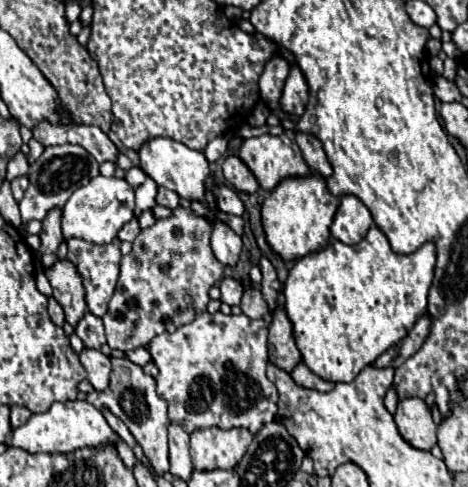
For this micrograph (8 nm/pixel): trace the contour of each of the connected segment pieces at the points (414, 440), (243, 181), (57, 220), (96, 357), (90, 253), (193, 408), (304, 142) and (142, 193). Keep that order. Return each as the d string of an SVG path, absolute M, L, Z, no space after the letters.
M419 397L399 401L395 425L401 437L415 449L431 451L431 447L437 443L437 425L433 423L425 401Z
M229 155L225 161L223 161L223 175L225 179L239 191L245 191L245 193L255 193L259 189L259 183L257 179L253 177L253 173L249 171L249 167L235 155Z
M53 209L49 211L49 215L43 219L43 231L41 231L41 265L47 271L49 267L53 267L59 259L57 259L57 249L59 243L63 241L61 237L61 211Z
M83 349L81 355L81 365L87 371L87 381L93 385L95 391L105 391L109 385L109 373L111 373L111 361L107 355L95 349Z
M69 239L69 241L67 241L67 247L69 247L67 261L71 261L71 263L75 265L77 273L81 275L83 287L85 287L87 307L89 307L89 311L91 311L93 315L97 315L97 317L103 317L103 315L107 313L107 303L109 303L111 293L115 291L115 285L117 285L119 261L121 261L119 245L121 245L119 239L113 239L113 241L107 243L107 245L93 245L93 243L87 243L87 241L81 241L81 239Z
M201 313L189 325L181 325L175 333L161 333L155 337L147 349L155 367L159 369L157 395L169 403L171 423L181 425L187 433L205 427L235 429L245 427L257 433L265 423L271 423L277 413L277 389L267 379L267 323L263 319L249 319L247 315L223 315Z
M297 133L295 141L303 153L303 159L313 169L313 173L319 173L321 177L327 179L333 173L333 169L331 169L331 163L327 161L327 155L325 155L321 143L317 141L317 137L307 135L307 133Z
M147 177L147 181L135 191L135 195L137 195L137 207L135 207L135 217L139 217L143 211L147 211L147 209L151 209L151 207L155 207L157 203L155 203L155 197L157 197L157 183L151 179L151 177Z

